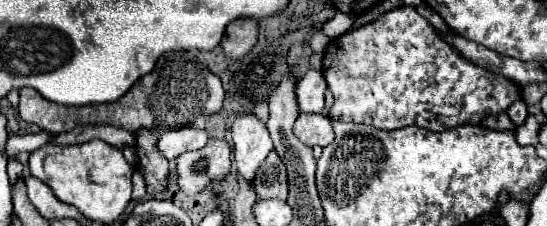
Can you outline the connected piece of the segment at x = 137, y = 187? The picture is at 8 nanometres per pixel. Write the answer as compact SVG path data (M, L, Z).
M135 170L133 172L133 200L141 200L145 196L145 182L143 182L143 176Z

